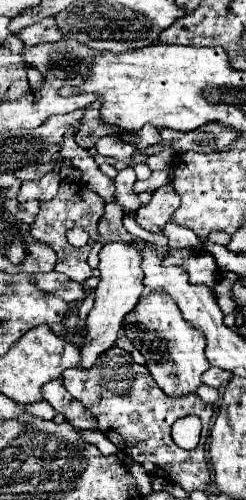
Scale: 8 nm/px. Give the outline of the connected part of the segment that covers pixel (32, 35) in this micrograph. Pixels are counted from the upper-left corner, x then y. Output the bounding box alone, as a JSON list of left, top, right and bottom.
[18,18,62,48]

